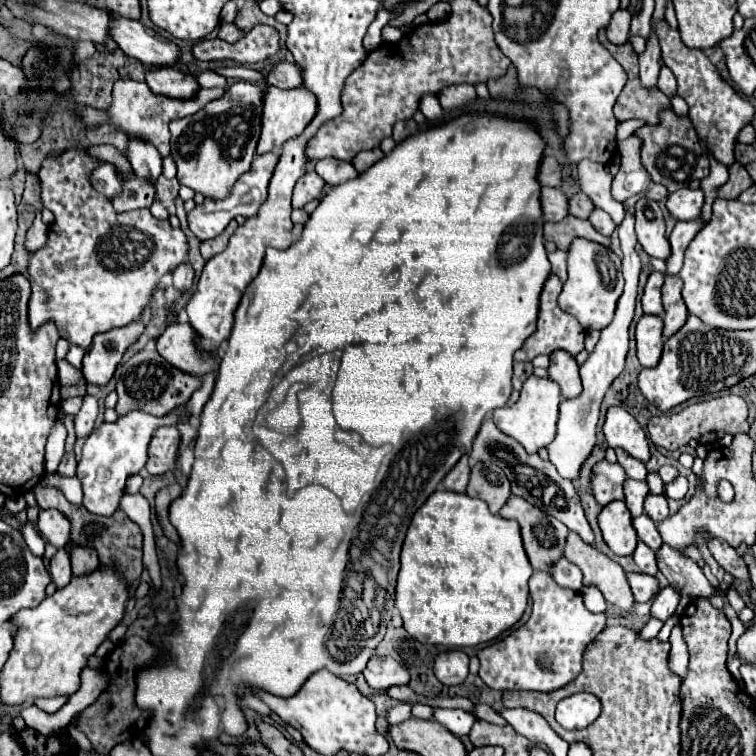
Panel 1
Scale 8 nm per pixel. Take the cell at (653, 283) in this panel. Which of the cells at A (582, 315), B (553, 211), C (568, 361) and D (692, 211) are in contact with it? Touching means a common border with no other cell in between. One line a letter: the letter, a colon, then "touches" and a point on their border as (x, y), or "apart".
A: apart
B: apart
C: apart
D: apart

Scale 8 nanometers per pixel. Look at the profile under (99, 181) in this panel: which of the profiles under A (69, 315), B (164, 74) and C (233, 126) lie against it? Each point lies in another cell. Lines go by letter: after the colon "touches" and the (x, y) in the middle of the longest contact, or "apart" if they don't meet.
A: touches (94, 187)
B: apart
C: apart

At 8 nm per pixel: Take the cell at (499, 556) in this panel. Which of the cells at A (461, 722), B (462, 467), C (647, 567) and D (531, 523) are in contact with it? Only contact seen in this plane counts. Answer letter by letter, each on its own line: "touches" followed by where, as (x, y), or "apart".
A: apart
B: touches (452, 491)
C: apart
D: touches (521, 538)

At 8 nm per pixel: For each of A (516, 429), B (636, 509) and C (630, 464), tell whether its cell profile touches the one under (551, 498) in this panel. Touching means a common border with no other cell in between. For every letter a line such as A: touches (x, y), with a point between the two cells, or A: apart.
A: touches (511, 437)
B: apart
C: apart

